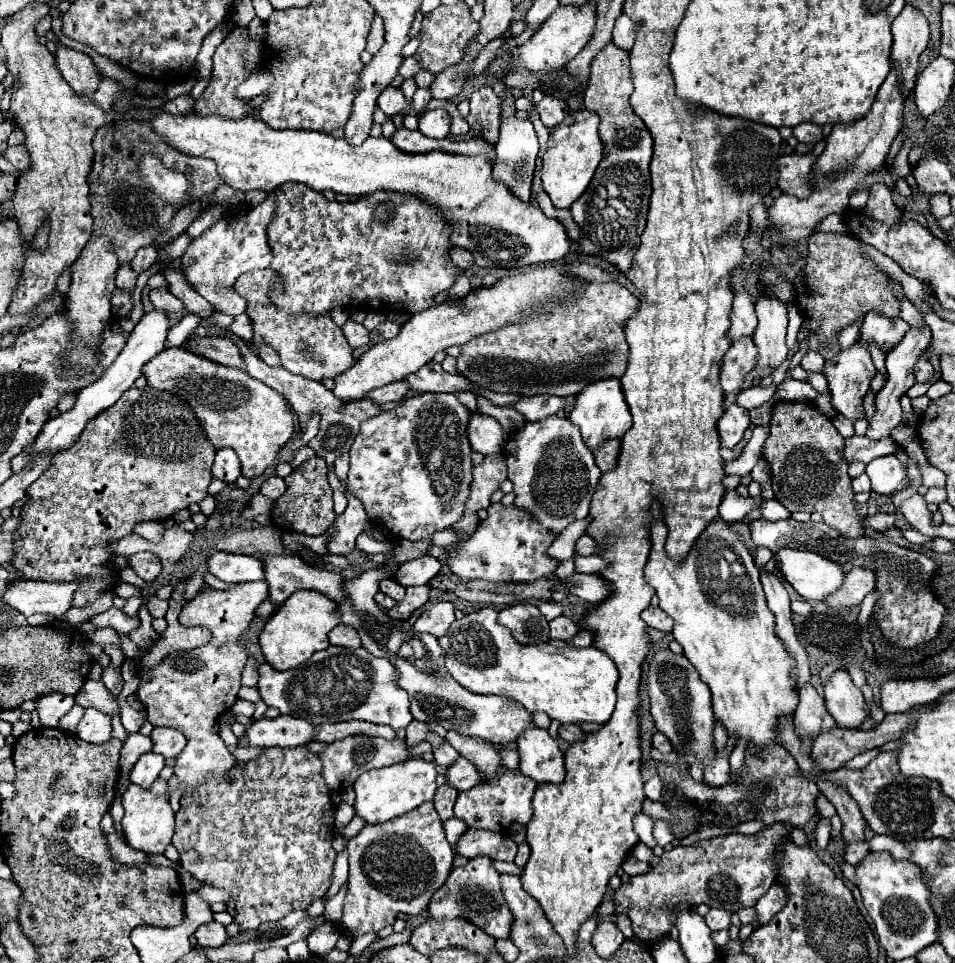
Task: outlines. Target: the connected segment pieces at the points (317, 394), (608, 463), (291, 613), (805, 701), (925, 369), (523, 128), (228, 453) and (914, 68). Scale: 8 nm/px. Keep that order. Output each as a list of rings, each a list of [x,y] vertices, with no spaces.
[[[224,330],[224,336],[226,336],[228,340],[232,340],[232,342],[240,348],[240,354],[242,354],[246,372],[248,372],[250,376],[262,380],[264,384],[268,384],[268,386],[274,388],[276,392],[280,392],[280,394],[288,400],[288,404],[294,408],[294,412],[298,414],[300,424],[304,424],[310,414],[320,414],[320,418],[322,418],[322,420],[320,420],[320,432],[310,440],[310,448],[314,448],[316,454],[326,460],[328,466],[334,464],[336,456],[340,456],[340,454],[344,454],[344,452],[350,450],[352,440],[356,438],[356,432],[360,432],[360,430],[358,430],[360,424],[362,424],[364,420],[370,420],[372,416],[378,416],[378,414],[382,412],[382,410],[380,410],[380,404],[376,404],[376,402],[372,402],[372,400],[340,402],[328,388],[324,388],[324,384],[320,384],[320,382],[316,382],[316,380],[308,380],[308,378],[304,378],[304,376],[296,376],[296,374],[288,372],[288,370],[282,368],[282,366],[270,368],[268,364],[264,364],[264,362],[258,358],[258,354],[252,350],[252,346],[250,346],[246,340],[242,340],[240,336],[236,336],[234,332]]]
[[[608,440],[608,444],[602,444],[600,448],[596,448],[594,460],[602,472],[608,472],[616,466],[618,450],[620,450],[620,440]]]
[[[298,590],[276,610],[276,614],[262,628],[260,632],[262,654],[266,662],[276,670],[296,668],[298,664],[306,662],[314,652],[330,646],[328,632],[340,622],[342,620],[336,602],[328,600],[328,596],[324,598],[320,592],[314,590]]]
[[[812,684],[800,688],[800,704],[794,712],[794,726],[800,738],[812,738],[812,740],[820,732],[836,728],[836,722],[832,720],[832,716],[824,706],[824,698],[812,688]]]
[[[918,358],[916,368],[914,368],[914,376],[916,376],[916,382],[918,382],[918,384],[928,384],[928,382],[934,380],[936,370],[934,370],[934,366],[930,364],[930,360]]]
[[[512,116],[510,120],[504,120],[500,128],[500,140],[496,144],[496,164],[492,166],[492,178],[500,184],[506,184],[508,190],[524,200],[530,202],[532,196],[532,178],[536,168],[536,154],[538,154],[538,136],[534,132],[534,126],[530,120],[518,120]]]
[[[224,448],[224,450],[216,452],[212,476],[226,482],[226,484],[236,482],[236,478],[240,476],[240,460],[232,448]]]
[[[906,4],[904,10],[892,22],[892,60],[898,64],[898,76],[904,98],[914,90],[914,80],[918,72],[918,56],[926,50],[930,40],[930,30],[926,18],[914,6]]]

